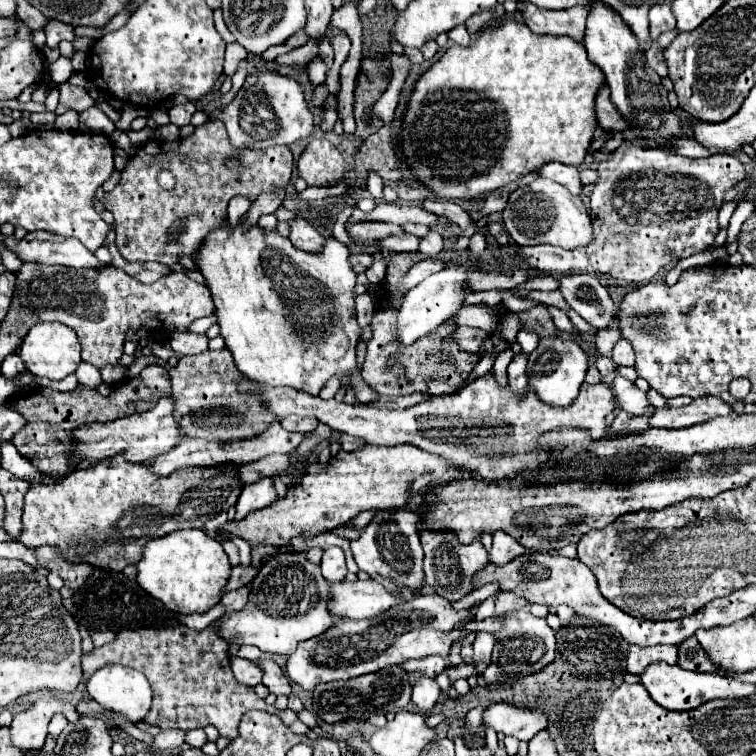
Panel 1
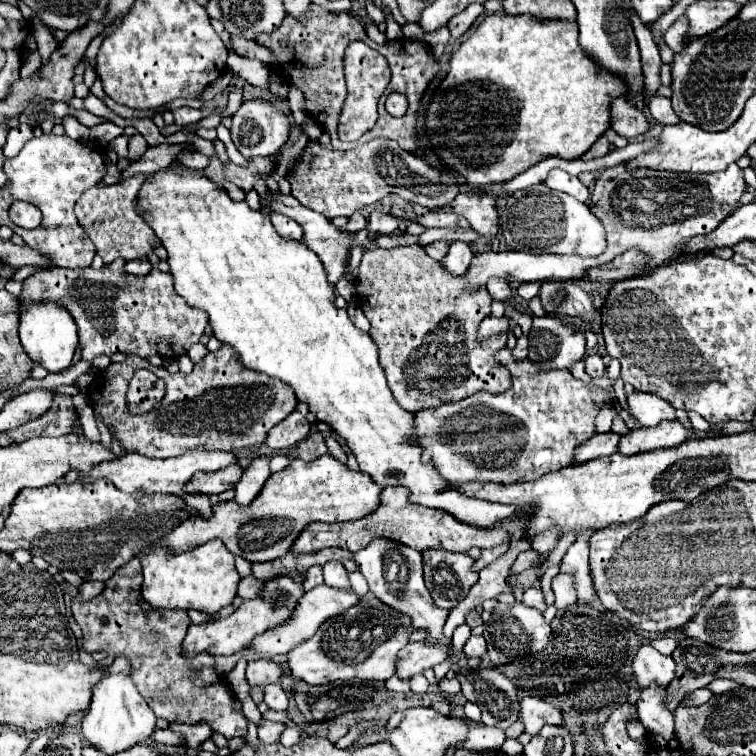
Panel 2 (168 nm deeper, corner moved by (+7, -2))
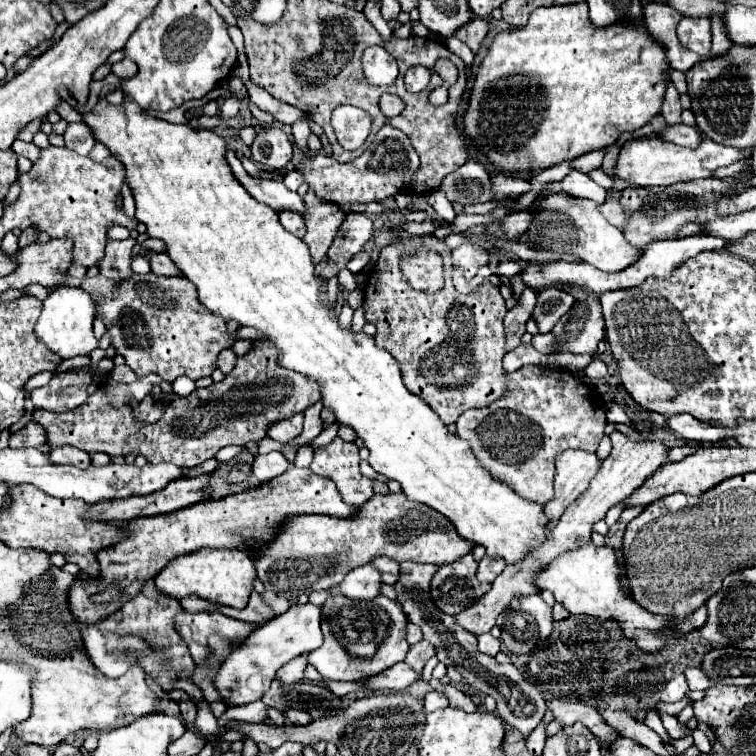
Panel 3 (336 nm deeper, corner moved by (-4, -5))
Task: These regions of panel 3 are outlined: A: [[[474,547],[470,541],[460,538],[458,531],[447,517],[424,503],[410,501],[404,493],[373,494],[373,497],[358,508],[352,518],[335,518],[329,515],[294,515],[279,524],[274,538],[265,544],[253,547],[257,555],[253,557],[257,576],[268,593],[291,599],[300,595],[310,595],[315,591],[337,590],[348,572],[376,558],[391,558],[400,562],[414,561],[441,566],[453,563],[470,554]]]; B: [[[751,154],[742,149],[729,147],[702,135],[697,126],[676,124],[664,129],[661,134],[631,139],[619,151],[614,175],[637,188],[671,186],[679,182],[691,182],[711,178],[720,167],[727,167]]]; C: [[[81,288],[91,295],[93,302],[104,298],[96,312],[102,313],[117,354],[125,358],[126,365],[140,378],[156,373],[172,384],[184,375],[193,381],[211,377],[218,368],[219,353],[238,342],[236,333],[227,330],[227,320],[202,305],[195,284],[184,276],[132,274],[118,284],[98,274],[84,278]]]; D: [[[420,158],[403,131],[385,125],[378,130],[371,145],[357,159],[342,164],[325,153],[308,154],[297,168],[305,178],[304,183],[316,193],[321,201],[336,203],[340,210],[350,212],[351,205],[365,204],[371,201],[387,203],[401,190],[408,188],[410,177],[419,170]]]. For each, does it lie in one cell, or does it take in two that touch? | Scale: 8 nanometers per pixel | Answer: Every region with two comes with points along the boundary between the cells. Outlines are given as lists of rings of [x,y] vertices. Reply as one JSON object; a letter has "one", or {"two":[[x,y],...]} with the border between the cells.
{"A":"one","B":{"two":[[660,134],[664,139],[687,147],[695,147],[702,135]]},"C":"one","D":"one"}

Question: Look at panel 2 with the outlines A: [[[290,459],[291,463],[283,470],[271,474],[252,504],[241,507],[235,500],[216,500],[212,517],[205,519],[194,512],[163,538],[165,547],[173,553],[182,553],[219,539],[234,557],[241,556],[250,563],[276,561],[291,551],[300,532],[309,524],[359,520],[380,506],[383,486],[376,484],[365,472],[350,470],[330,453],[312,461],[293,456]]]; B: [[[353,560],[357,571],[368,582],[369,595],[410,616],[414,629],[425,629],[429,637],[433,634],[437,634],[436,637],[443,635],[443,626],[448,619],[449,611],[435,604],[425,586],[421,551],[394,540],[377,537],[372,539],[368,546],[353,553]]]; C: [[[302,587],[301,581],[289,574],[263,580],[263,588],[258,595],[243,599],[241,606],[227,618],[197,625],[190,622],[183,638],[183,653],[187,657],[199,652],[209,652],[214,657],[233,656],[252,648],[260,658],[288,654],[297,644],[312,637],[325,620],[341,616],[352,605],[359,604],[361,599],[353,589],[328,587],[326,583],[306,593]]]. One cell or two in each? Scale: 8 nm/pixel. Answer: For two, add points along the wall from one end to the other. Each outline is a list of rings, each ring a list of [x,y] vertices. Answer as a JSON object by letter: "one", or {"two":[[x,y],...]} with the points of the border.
{"A":"one","B":"one","C":{"two":[[305,593],[295,605],[289,619],[260,633],[251,642],[252,647]]}}

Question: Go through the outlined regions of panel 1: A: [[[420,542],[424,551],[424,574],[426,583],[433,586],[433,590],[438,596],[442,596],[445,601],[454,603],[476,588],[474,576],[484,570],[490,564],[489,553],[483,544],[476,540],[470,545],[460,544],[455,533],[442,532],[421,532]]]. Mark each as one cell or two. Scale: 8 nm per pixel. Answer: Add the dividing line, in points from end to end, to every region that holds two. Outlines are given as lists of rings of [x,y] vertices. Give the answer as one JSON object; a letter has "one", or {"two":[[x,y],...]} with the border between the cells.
{"A":"one"}

